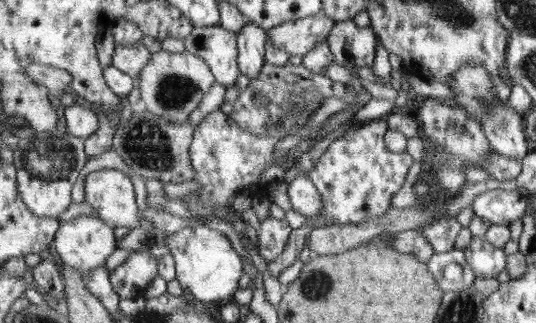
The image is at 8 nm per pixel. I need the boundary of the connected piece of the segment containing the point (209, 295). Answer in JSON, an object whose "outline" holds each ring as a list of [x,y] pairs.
{"outline":[[[201,225],[197,228],[183,228],[169,235],[154,228],[149,233],[149,239],[157,246],[169,248],[175,260],[177,280],[197,298],[197,301],[205,304],[234,302],[233,294],[237,292],[239,278],[243,276],[243,262],[237,250],[233,248],[231,240],[223,232]]]}

